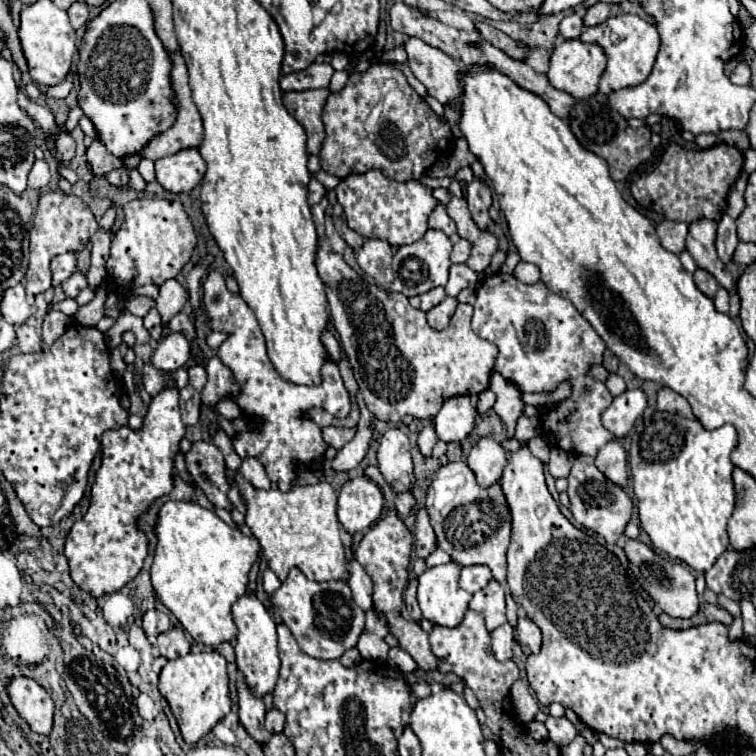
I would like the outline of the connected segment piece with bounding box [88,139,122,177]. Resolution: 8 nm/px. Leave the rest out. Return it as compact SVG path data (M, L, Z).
M94 139L92 145L88 147L88 163L92 165L92 171L96 177L104 177L108 171L118 169L122 165L122 159L108 153L100 139Z

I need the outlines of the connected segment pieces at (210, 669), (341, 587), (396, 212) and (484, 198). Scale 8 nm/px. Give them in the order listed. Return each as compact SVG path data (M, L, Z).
M198 649L190 651L186 657L168 661L160 673L158 689L168 701L180 733L186 743L196 743L202 735L210 733L212 727L230 713L230 691L226 675L226 659L220 653L202 653Z
M290 569L288 579L272 593L272 607L282 623L292 631L298 645L316 659L340 659L344 651L356 647L364 629L364 611L354 603L348 583L310 581L300 569Z
M376 169L364 175L350 175L342 179L336 187L336 197L344 209L350 229L362 233L362 237L386 239L394 247L422 239L428 229L428 215L438 205L438 201L432 197L432 191L418 181L398 183L384 177Z
M474 177L466 189L466 201L468 201L468 209L472 213L472 219L478 223L478 227L488 229L488 225L490 225L488 209L492 205L492 191L490 191L488 183Z

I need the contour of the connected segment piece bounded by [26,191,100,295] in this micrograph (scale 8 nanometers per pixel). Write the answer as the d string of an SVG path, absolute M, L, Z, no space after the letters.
M60 191L42 193L38 207L36 207L34 221L32 221L32 229L30 229L30 267L26 273L26 293L40 295L40 293L48 291L52 287L50 285L50 281L52 281L50 261L60 253L82 251L90 243L96 229L99 228L92 209L88 207L88 203L84 199L80 199L76 195L66 195Z

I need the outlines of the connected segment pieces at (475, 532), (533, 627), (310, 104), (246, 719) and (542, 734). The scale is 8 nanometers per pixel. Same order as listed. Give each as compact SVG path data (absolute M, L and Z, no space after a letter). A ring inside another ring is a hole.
M464 461L446 463L432 477L426 495L426 509L436 531L438 547L446 551L452 561L462 567L474 563L488 565L494 579L500 585L506 585L506 549L510 545L512 517L500 483L480 487Z
M518 619L516 623L516 639L524 651L524 655L536 655L542 645L542 633L538 625L530 619Z
M306 89L306 91L286 91L282 101L290 115L306 129L308 135L308 153L318 155L320 145L324 141L324 123L322 123L322 107L330 89Z
M242 681L240 687L238 687L238 699L240 699L240 723L246 727L246 731L258 741L258 743L266 743L270 739L270 733L264 729L262 721L264 721L264 715L266 715L266 707L264 707L264 701L262 697L256 697L248 683Z
M532 721L532 723L526 725L526 729L528 729L528 735L530 735L532 739L536 739L536 741L546 741L546 739L548 739L548 731L546 731L544 723Z

